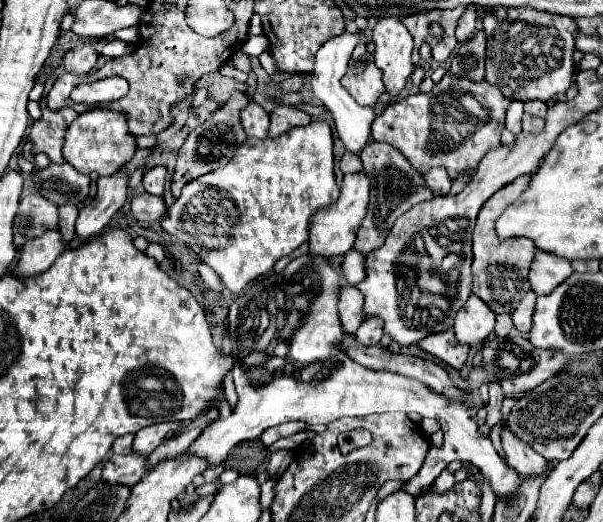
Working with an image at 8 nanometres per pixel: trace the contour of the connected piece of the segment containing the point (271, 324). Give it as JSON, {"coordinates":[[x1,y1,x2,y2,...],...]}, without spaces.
{"coordinates":[[309,254,295,258,283,274,269,272,267,276,261,276,245,292,241,292,229,306,229,338,233,346,233,382,237,388,237,404,233,406,231,414,227,418,217,418,213,420,199,436,197,440,189,446,189,454,207,460,207,466,219,466,221,462,227,460,229,452,233,446,237,446,243,440,253,440,259,438,261,432,269,426,277,426,281,422,291,422,291,420,301,420,311,426,323,426,329,424,331,420,337,420,341,416,365,416,365,414,379,414,379,412,405,412,414,419,420,421,425,417,439,420,443,432,445,432,445,442,441,448,430,448,425,461,419,472,411,478,402,489,411,495,418,496,430,488,431,484,454,460,470,462,489,482,491,490,495,492,497,498,509,500,517,494,521,486,521,476,509,468,505,458,501,458,489,436,483,436,479,432,477,420,469,414,467,406,451,402,447,396,441,396,439,392,431,390,419,380,395,374,395,372,379,372,379,370,369,370,345,356,337,348,337,340,343,334,343,328,337,320,337,290,339,290,339,280,341,274,335,272,335,268,329,264,327,258,313,258]]}

